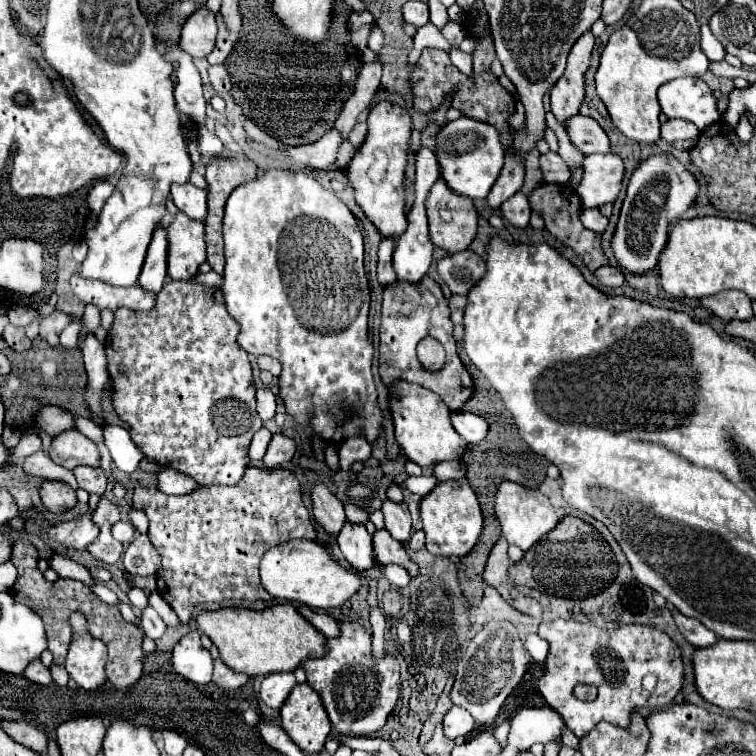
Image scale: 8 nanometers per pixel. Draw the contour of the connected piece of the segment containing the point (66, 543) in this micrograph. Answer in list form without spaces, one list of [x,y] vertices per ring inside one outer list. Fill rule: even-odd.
[[[90,495],[90,501],[88,501],[90,513],[84,513],[70,521],[60,521],[56,525],[50,525],[48,529],[42,531],[42,535],[58,541],[66,549],[84,551],[92,541],[96,541],[96,535],[98,535],[98,525],[92,521],[92,513],[96,511],[98,501],[100,501],[98,495]]]

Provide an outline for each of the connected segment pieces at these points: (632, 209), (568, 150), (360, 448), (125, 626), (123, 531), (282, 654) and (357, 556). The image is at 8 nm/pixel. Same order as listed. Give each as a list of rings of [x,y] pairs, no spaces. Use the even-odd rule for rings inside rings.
[[[652,155],[642,161],[630,177],[618,227],[612,239],[612,251],[618,263],[632,273],[646,273],[654,269],[668,239],[668,225],[690,209],[696,195],[696,177],[672,155]]]
[[[551,111],[546,112],[545,118],[547,126],[553,130],[557,137],[559,144],[558,154],[566,161],[570,169],[575,166],[581,166],[584,155],[574,147],[562,125]]]
[[[350,437],[340,445],[340,467],[342,471],[350,471],[352,463],[368,461],[372,447],[362,437]]]
[[[16,541],[12,545],[12,557],[10,561],[16,565],[18,569],[18,579],[14,583],[14,587],[10,589],[10,595],[28,605],[32,611],[36,611],[42,621],[44,621],[44,627],[46,627],[46,635],[48,635],[48,649],[54,653],[54,661],[50,665],[50,671],[52,671],[52,679],[56,683],[68,683],[68,673],[64,669],[64,659],[66,659],[66,653],[68,653],[68,645],[72,641],[72,629],[70,629],[70,613],[72,611],[82,611],[88,619],[88,631],[106,641],[106,647],[108,647],[108,681],[116,687],[118,690],[126,690],[128,687],[132,687],[140,675],[142,675],[142,657],[144,657],[144,651],[142,651],[142,639],[144,639],[144,633],[138,625],[134,623],[128,623],[118,607],[114,605],[108,605],[104,601],[100,601],[82,581],[74,581],[74,579],[58,579],[56,583],[50,583],[44,579],[44,575],[40,573],[38,569],[38,553],[36,553],[36,547],[30,543],[30,541]]]
[[[118,521],[112,525],[112,537],[120,543],[130,543],[134,539],[134,527],[128,521]]]
[[[280,603],[264,611],[252,609],[218,609],[202,611],[196,617],[196,625],[206,633],[220,651],[220,659],[238,673],[246,675],[270,675],[282,671],[294,671],[306,659],[322,657],[326,651],[326,637],[316,633],[314,625],[304,621],[292,603]]]
[[[346,523],[338,535],[338,545],[344,559],[356,571],[368,571],[376,565],[372,551],[372,535],[366,531],[364,525]]]

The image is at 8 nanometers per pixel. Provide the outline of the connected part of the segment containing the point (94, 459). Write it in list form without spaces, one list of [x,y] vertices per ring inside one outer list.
[[[64,431],[58,437],[52,439],[48,455],[54,463],[74,469],[78,465],[92,465],[96,467],[100,463],[100,453],[94,441],[90,441],[80,431]]]

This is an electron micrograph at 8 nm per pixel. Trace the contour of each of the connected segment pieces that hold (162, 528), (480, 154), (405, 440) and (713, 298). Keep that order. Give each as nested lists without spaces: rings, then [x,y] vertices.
[[[248,467],[244,477],[236,485],[214,485],[202,487],[188,495],[166,495],[158,487],[138,487],[134,491],[132,507],[142,509],[150,519],[148,537],[150,543],[162,557],[162,567],[156,575],[158,593],[164,601],[172,605],[182,625],[192,621],[194,605],[206,601],[226,601],[226,599],[246,599],[246,601],[270,601],[272,595],[260,585],[258,565],[262,555],[276,545],[292,539],[316,539],[308,509],[300,497],[300,483],[290,471],[282,469],[258,469]]]
[[[460,117],[456,121],[448,121],[436,137],[436,157],[442,177],[456,193],[472,199],[484,199],[490,193],[504,165],[504,155],[506,149],[500,143],[498,129],[484,121]]]
[[[396,381],[390,387],[390,409],[396,427],[396,441],[404,449],[410,461],[418,463],[424,469],[432,469],[436,463],[460,459],[468,447],[464,439],[452,429],[450,409],[440,401],[440,397],[420,385],[406,381]]]
[[[722,291],[702,299],[702,305],[708,307],[720,319],[752,319],[752,299],[744,291]]]

